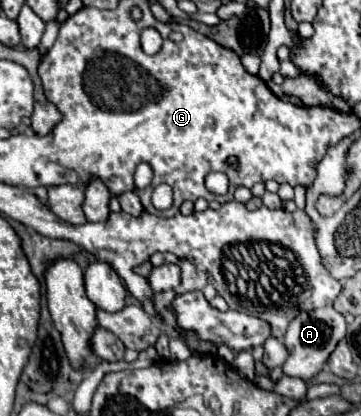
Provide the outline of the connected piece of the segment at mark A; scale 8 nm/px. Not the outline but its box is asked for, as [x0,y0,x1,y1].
[283,307,345,381]

